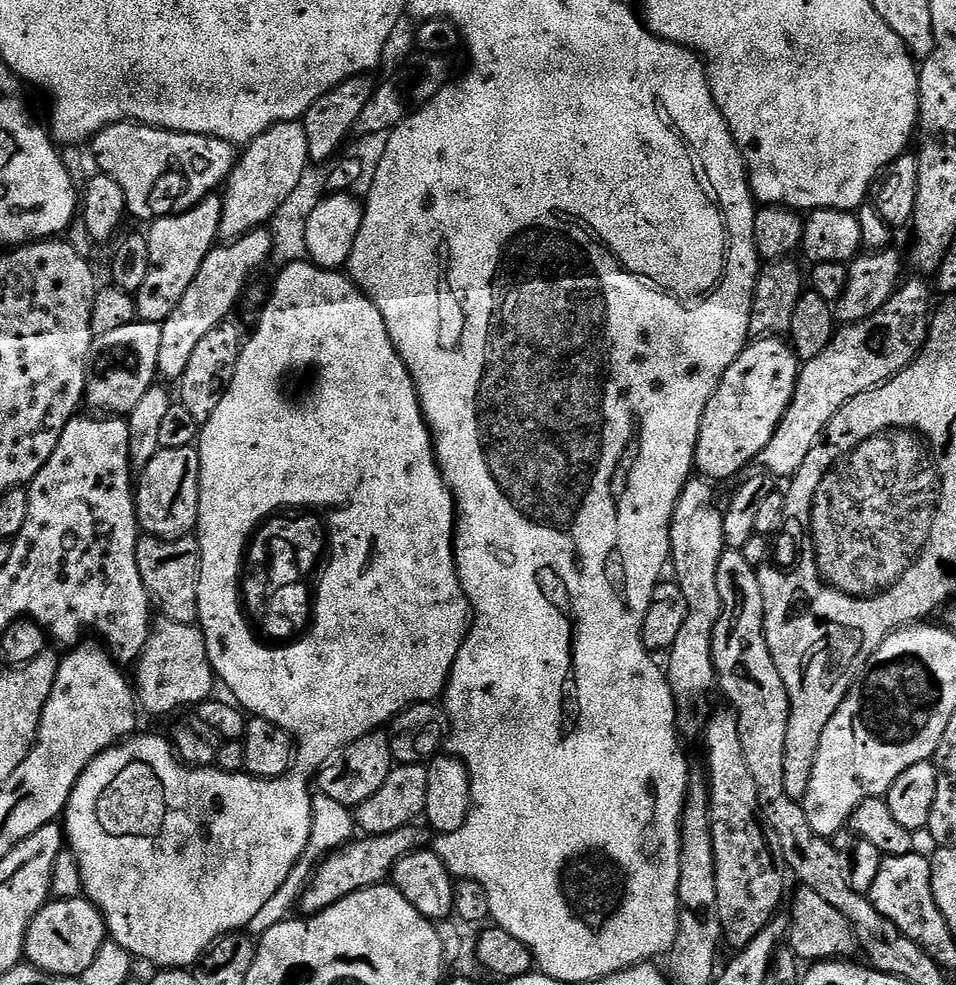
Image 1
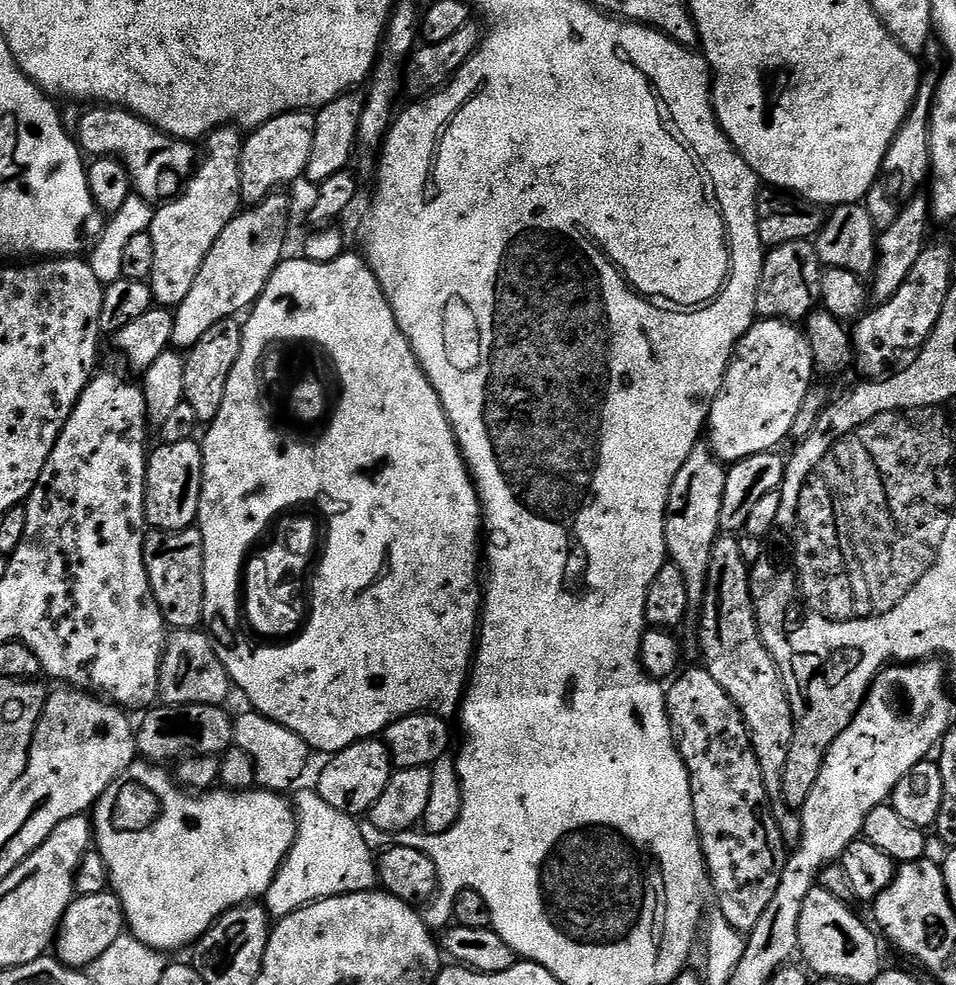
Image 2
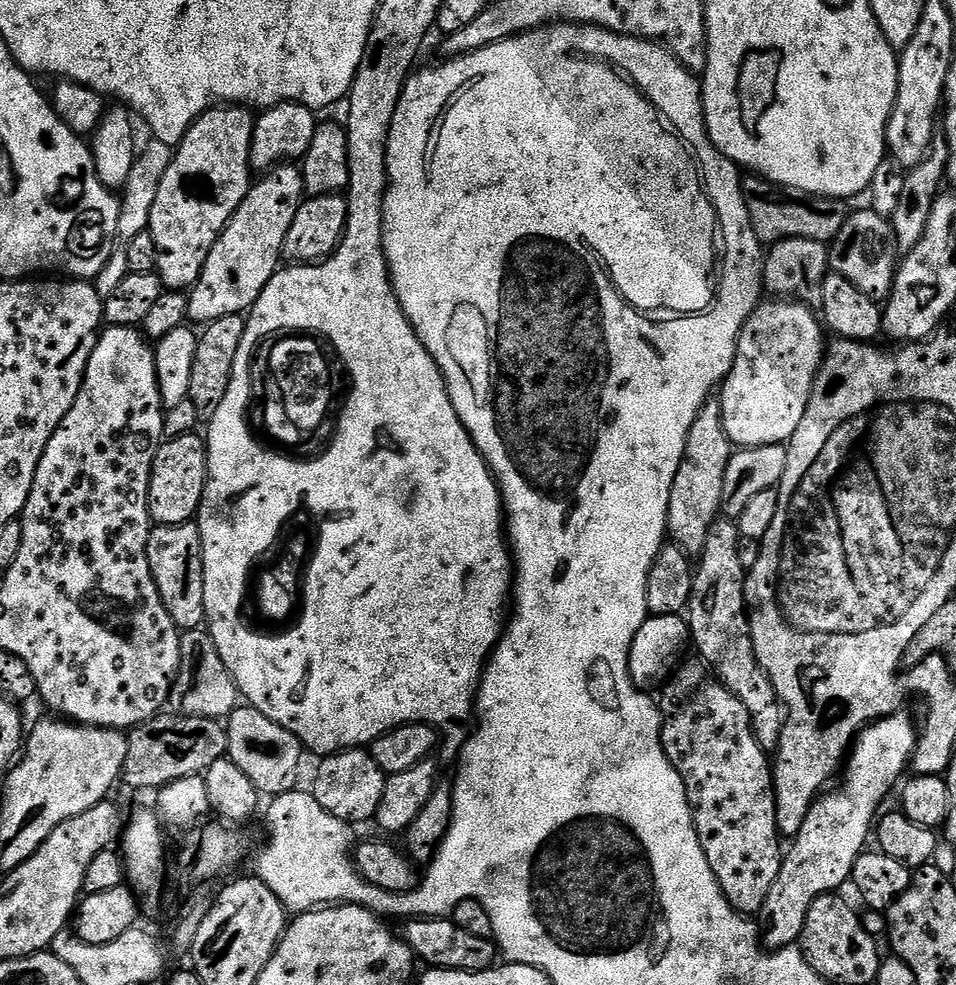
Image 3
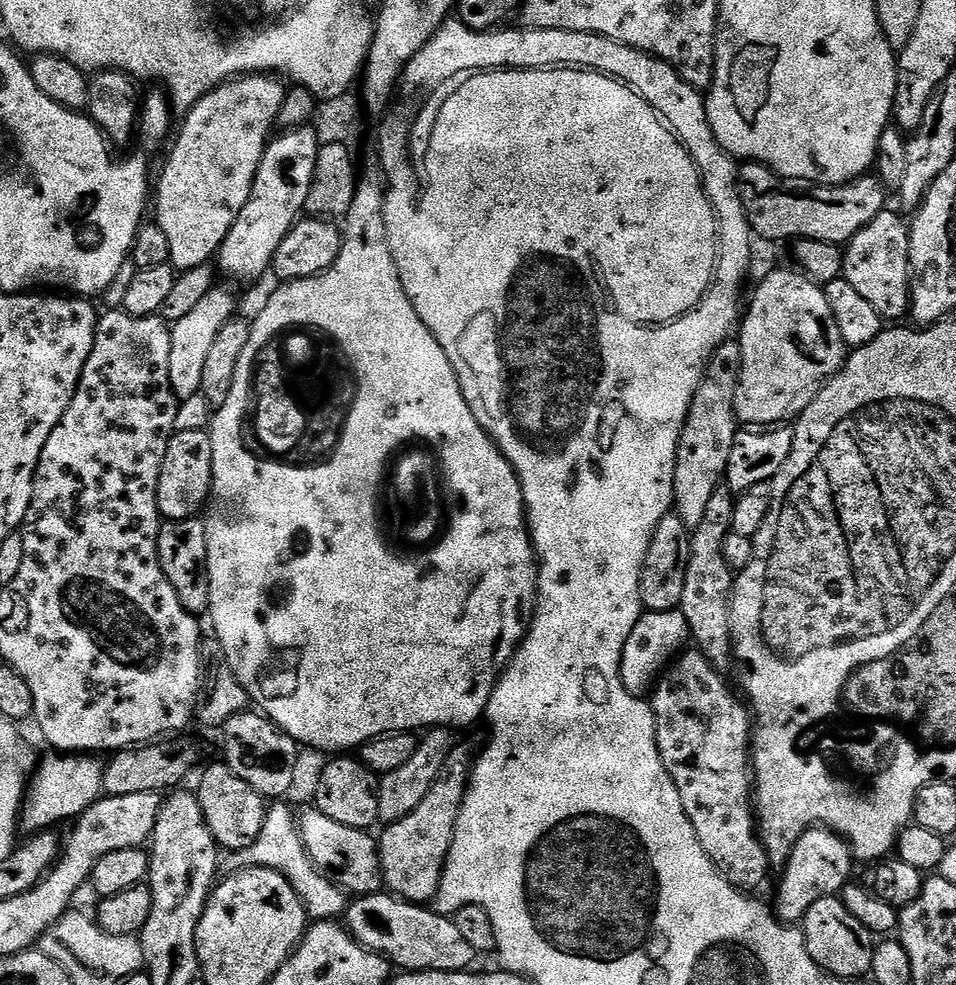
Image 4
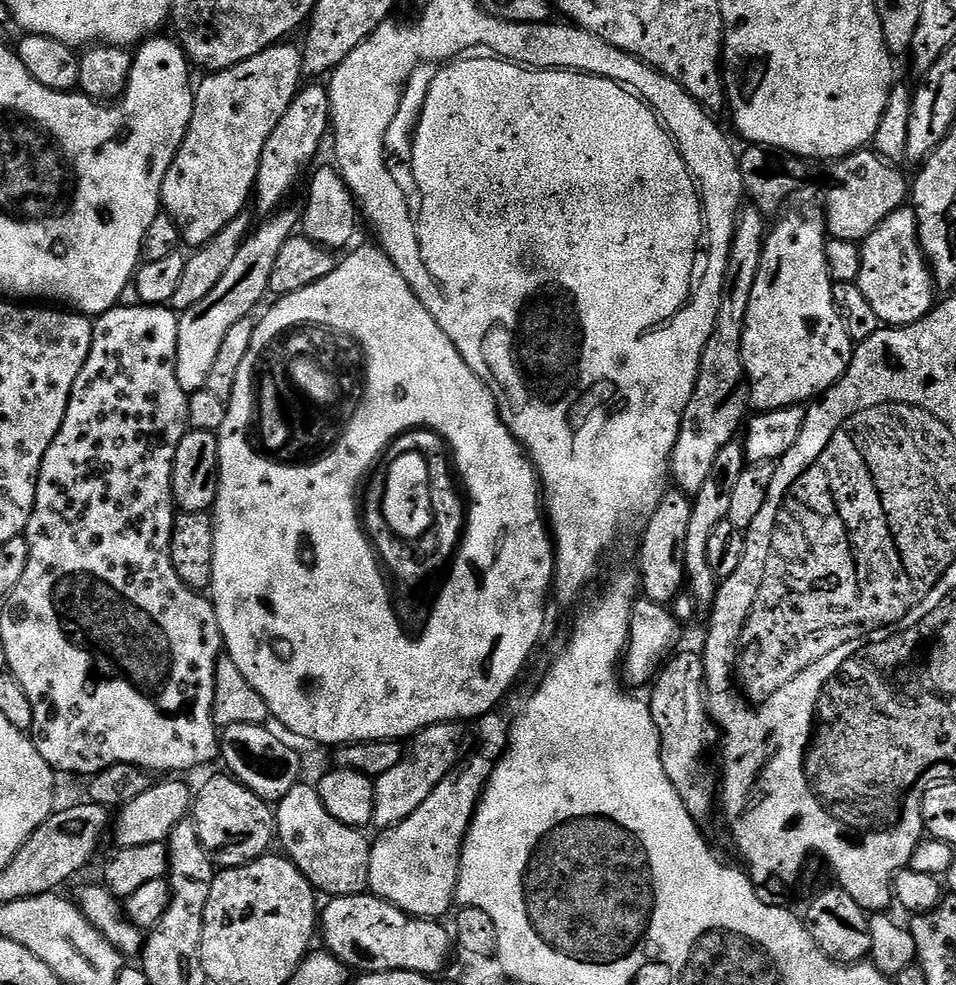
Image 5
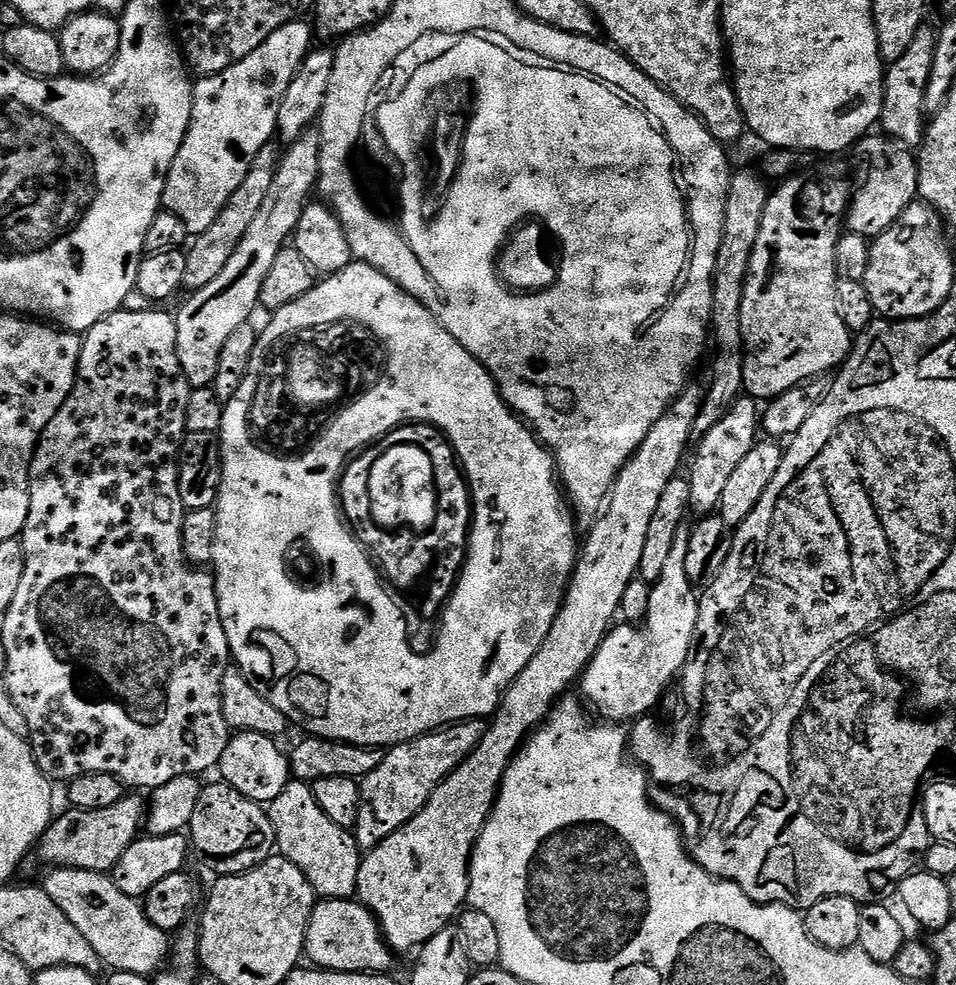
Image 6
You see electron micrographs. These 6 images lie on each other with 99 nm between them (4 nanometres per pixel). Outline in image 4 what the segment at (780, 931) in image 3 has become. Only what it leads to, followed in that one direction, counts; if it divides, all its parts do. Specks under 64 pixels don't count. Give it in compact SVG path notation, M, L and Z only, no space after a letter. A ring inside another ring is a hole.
M823 826L808 829L802 834L802 838L798 838L783 865L784 873L780 876L780 889L776 892L776 904L774 903L777 920L781 924L795 925L803 921L814 902L843 893L850 884L848 875L852 872L852 864L854 865L852 849L844 837Z

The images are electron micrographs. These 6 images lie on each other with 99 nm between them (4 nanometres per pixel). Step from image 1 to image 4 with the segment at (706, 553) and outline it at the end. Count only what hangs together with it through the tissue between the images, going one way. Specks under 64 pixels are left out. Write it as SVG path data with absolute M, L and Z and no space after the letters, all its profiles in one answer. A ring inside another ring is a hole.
M725 342L712 353L712 361L702 373L703 379L696 388L688 407L688 417L680 431L680 445L676 451L674 470L674 512L690 530L702 522L702 514L710 502L710 494L721 487L722 477L728 471L730 446L738 431L734 410L736 387L742 370L742 350L739 343Z

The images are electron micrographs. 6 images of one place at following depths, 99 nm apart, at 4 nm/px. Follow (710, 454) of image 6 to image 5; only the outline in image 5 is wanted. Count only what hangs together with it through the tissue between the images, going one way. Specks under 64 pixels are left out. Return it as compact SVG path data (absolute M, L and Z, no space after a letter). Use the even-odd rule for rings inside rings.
M733 442L722 446L718 458L714 458L714 470L710 470L710 478L702 485L702 490L692 500L690 526L686 533L686 554L684 555L684 578L687 595L691 596L697 605L711 605L716 599L718 577L714 565L708 558L710 550L710 534L718 530L718 526L727 521L730 514L730 501L734 495L734 485L744 473L746 461L744 459L743 443Z

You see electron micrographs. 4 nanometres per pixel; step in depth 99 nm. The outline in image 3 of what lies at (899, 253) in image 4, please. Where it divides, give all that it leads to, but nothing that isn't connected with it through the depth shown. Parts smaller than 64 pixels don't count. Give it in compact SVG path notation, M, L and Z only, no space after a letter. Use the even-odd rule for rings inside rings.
M864 206L861 212L849 211L846 222L842 222L842 230L838 230L836 237L828 244L828 267L842 274L842 278L847 278L852 285L858 286L862 294L877 302L887 301L892 292L892 283L896 281L898 267L891 219L880 216L868 206Z

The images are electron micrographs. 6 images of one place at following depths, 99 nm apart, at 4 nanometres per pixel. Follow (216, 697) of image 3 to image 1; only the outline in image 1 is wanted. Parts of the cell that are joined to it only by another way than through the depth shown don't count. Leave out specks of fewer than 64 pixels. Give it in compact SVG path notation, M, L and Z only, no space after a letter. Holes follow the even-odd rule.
M163 618L157 619L152 625L152 632L144 647L138 663L135 665L134 691L138 697L138 704L152 716L168 716L179 708L199 706L213 695L212 687L217 687L218 677L212 670L212 659L204 641L204 633L196 624L183 624Z

